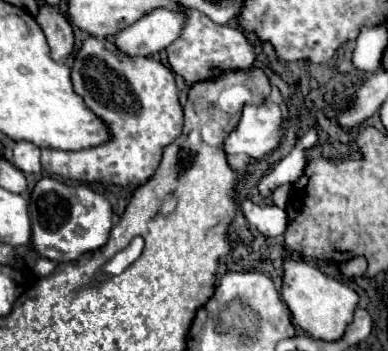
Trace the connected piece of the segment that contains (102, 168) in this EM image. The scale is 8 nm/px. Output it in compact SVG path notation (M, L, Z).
M87 38L75 58L73 64L73 88L79 92L79 96L85 98L85 104L103 118L113 130L113 140L109 144L79 150L79 152L65 152L65 150L53 150L53 148L41 148L41 164L43 170L49 174L59 174L63 178L71 178L77 182L111 182L119 186L139 186L145 184L157 170L161 162L161 154L165 146L169 146L183 128L183 110L179 106L179 88L175 84L175 76L169 68L165 68L157 60L149 60L143 56L123 56L123 62L119 60L117 52L111 52L105 48L105 40Z

